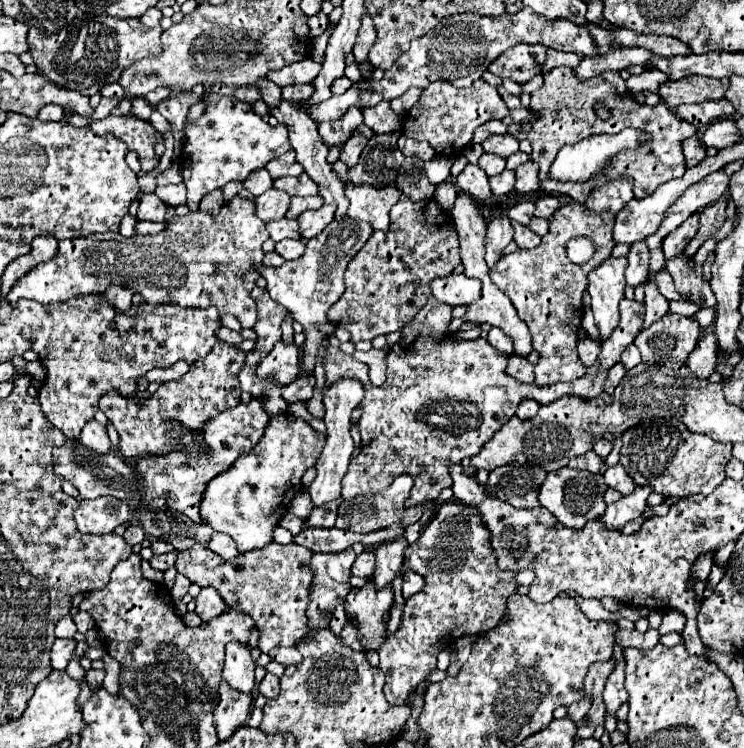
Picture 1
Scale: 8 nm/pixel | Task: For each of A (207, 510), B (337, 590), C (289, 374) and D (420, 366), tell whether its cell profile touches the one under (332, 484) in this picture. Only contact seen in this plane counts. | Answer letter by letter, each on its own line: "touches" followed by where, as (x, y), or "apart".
A: touches (320, 451)
B: apart
C: apart
D: touches (350, 378)

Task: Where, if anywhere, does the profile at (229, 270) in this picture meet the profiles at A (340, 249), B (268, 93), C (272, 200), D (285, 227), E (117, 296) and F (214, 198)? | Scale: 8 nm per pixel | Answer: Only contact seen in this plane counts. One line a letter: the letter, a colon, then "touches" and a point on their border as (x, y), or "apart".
A: touches (256, 270)
B: apart
C: touches (256, 214)
D: touches (266, 229)
E: touches (120, 286)
F: touches (211, 213)

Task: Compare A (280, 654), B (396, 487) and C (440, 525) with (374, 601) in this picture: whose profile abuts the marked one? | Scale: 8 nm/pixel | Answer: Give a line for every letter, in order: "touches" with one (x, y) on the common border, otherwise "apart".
A: apart
B: apart
C: touches (382, 643)

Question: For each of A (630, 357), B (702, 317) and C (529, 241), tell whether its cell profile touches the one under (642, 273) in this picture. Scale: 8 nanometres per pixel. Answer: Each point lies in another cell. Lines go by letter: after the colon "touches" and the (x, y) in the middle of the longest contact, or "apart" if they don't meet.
A: apart
B: apart
C: apart

